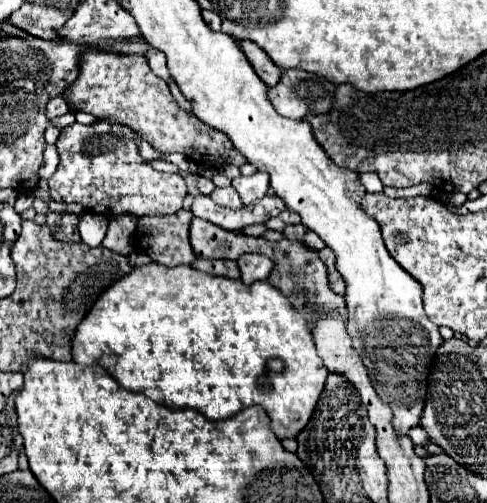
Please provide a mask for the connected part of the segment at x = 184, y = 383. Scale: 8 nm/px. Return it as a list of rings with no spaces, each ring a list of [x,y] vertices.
[[[149,262],[145,266],[137,266],[131,270],[131,274],[123,276],[121,280],[117,280],[113,286],[109,286],[99,300],[93,304],[91,312],[85,316],[85,320],[77,326],[75,338],[73,338],[73,360],[77,364],[99,364],[103,366],[121,386],[125,386],[131,392],[141,392],[147,398],[151,398],[153,402],[159,402],[163,406],[169,408],[193,408],[199,410],[205,418],[209,420],[224,420],[239,412],[245,406],[251,404],[259,404],[267,416],[269,416],[269,424],[271,430],[275,432],[275,436],[279,440],[285,438],[297,438],[297,434],[305,428],[305,424],[309,422],[315,404],[323,392],[325,386],[325,378],[329,374],[329,370],[323,366],[323,360],[319,358],[315,344],[313,344],[313,336],[311,330],[305,322],[305,318],[299,314],[299,310],[295,310],[295,306],[289,302],[289,298],[285,294],[281,294],[275,286],[271,286],[269,282],[257,282],[253,286],[245,286],[241,280],[229,280],[223,276],[211,276],[205,272],[199,272],[191,266],[175,266],[175,268],[167,268],[163,264],[155,264]]]

